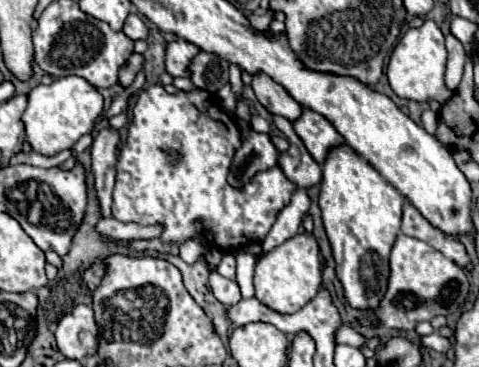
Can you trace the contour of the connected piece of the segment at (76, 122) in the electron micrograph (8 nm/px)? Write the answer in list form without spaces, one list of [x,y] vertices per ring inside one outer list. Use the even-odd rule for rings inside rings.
[[[70,75],[54,79],[50,85],[38,85],[28,93],[28,107],[22,117],[26,125],[26,139],[36,153],[52,157],[58,151],[74,147],[82,135],[92,133],[102,111],[104,97],[84,77]]]

